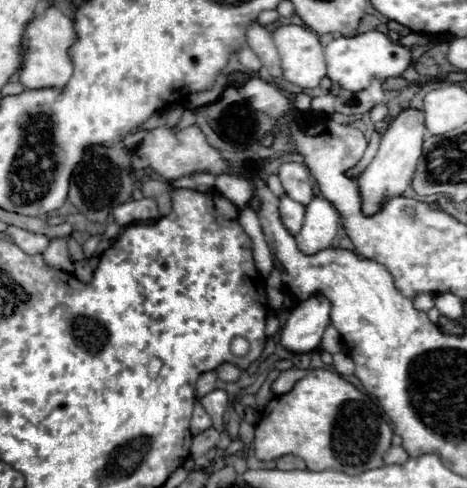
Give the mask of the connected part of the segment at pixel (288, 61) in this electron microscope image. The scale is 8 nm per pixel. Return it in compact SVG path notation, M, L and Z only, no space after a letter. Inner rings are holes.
M281 25L273 31L275 47L281 55L283 79L311 89L327 75L323 48L315 31L301 25Z

